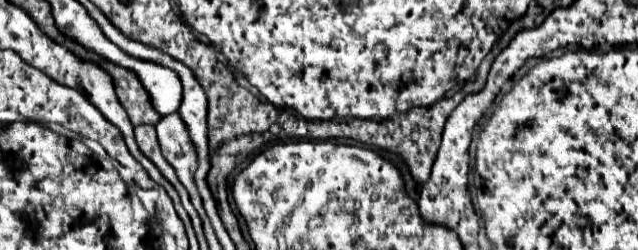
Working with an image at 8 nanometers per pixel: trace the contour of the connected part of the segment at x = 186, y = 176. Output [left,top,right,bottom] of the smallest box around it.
[155,113,207,217]

